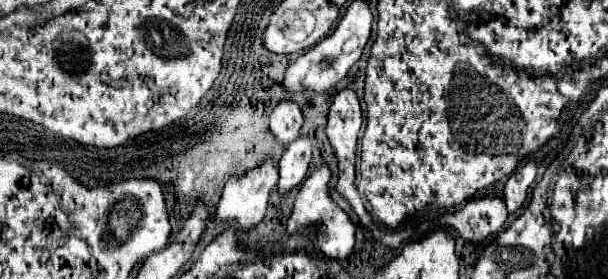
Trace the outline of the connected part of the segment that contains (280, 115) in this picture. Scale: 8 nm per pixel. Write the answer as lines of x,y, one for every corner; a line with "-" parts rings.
293,100
279,102
271,112
271,132
283,146
299,138
301,126
303,126
303,114
299,104

